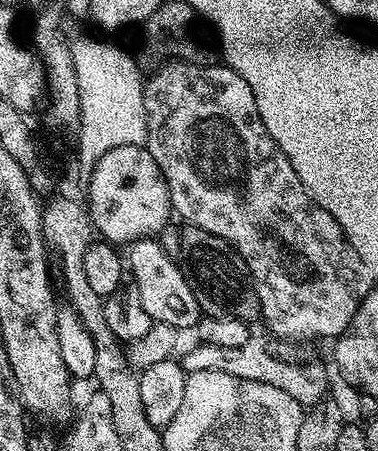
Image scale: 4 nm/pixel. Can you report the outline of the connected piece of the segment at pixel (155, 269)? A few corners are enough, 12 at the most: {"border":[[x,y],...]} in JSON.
{"border":[[150,238],[127,269],[153,323],[191,331],[202,317],[179,261]]}

